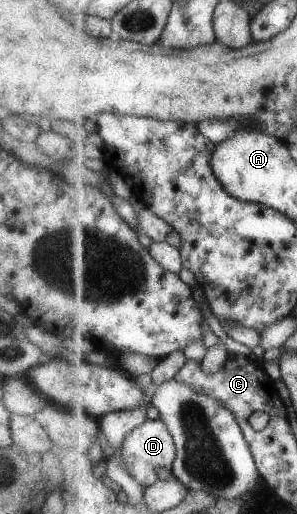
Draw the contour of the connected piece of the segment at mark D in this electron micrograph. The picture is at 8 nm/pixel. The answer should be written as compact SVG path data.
M160 417L157 420L148 418L146 423L133 429L121 445L123 447L123 462L128 466L132 475L145 487L156 483L156 469L164 467L170 471L177 456L177 445L169 426Z

